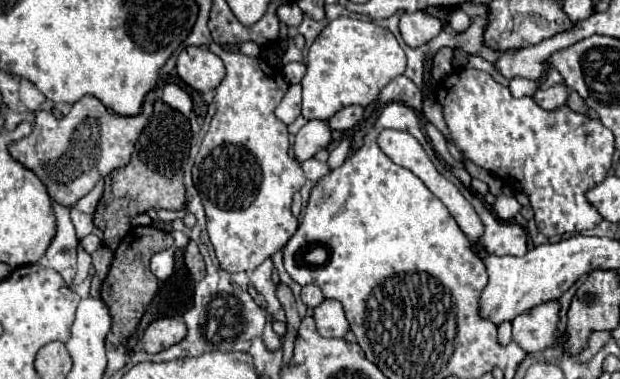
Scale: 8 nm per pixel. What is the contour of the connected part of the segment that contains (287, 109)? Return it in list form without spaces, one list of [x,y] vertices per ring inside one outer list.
[[[290,85],[288,93],[276,107],[276,117],[286,125],[290,125],[300,115],[300,91],[302,91],[300,85]]]

